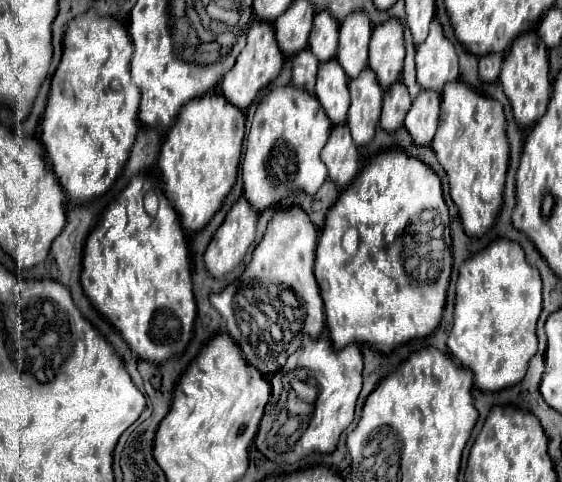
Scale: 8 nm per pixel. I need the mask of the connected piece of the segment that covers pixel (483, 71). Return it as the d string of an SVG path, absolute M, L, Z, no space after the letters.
M485 55L479 59L479 77L485 83L495 83L501 71L503 57L501 55Z

